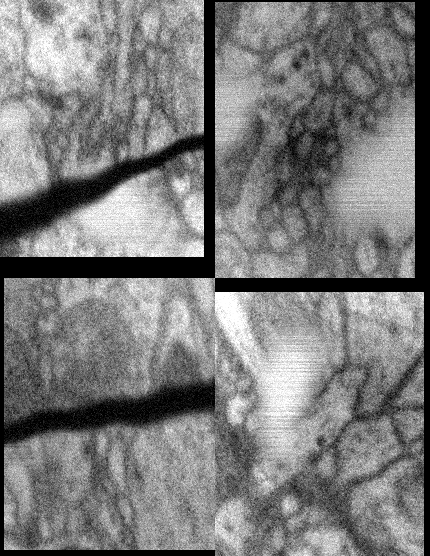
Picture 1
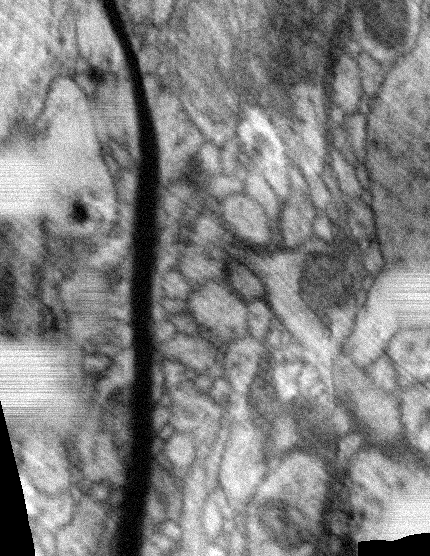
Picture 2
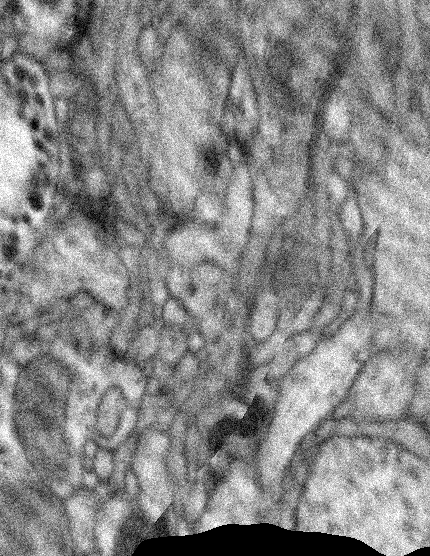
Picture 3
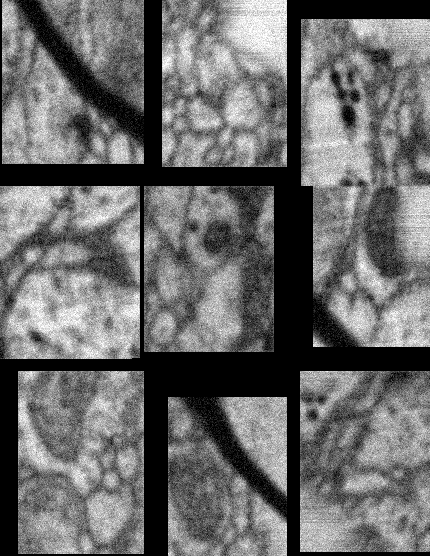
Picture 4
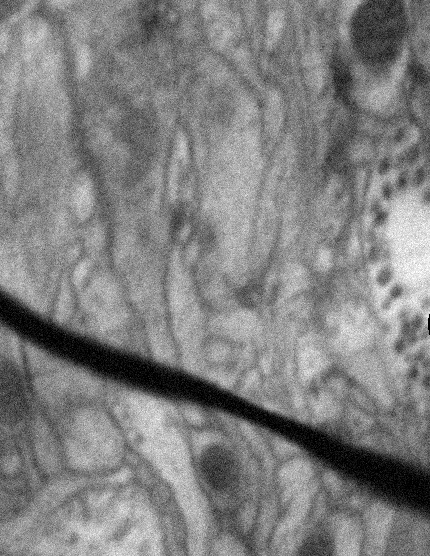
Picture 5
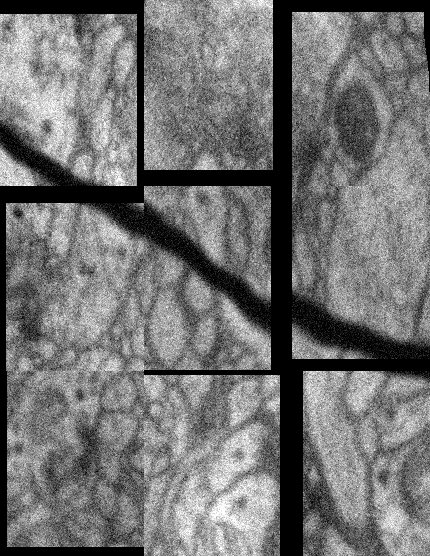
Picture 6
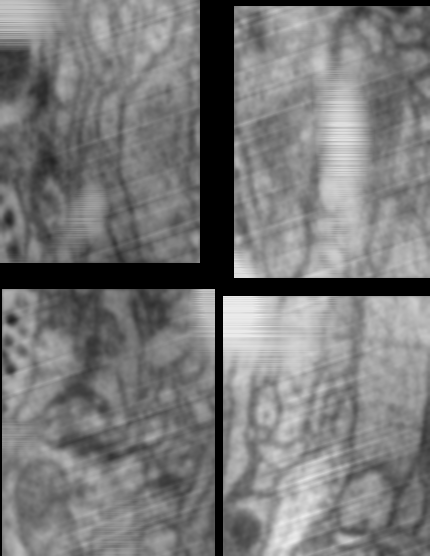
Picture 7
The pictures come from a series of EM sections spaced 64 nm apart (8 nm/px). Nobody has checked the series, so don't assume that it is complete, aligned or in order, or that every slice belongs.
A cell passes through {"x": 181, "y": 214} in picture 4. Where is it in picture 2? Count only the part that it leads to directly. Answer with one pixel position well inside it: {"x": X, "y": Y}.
{"x": 194, "y": 414}

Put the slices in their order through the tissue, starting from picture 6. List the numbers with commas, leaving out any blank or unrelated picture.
6, 2, 1, 4, 3, 5, 7

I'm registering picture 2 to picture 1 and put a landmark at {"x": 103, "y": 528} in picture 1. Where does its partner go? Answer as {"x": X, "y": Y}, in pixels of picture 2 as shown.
{"x": 342, "y": 200}

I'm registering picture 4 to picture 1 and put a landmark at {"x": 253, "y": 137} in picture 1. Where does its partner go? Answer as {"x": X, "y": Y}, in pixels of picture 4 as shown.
{"x": 88, "y": 377}

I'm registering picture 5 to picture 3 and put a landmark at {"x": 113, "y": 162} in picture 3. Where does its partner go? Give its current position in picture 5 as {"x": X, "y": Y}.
{"x": 305, "y": 238}

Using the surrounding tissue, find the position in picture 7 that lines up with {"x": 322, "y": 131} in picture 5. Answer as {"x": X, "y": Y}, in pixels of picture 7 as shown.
{"x": 60, "y": 138}

